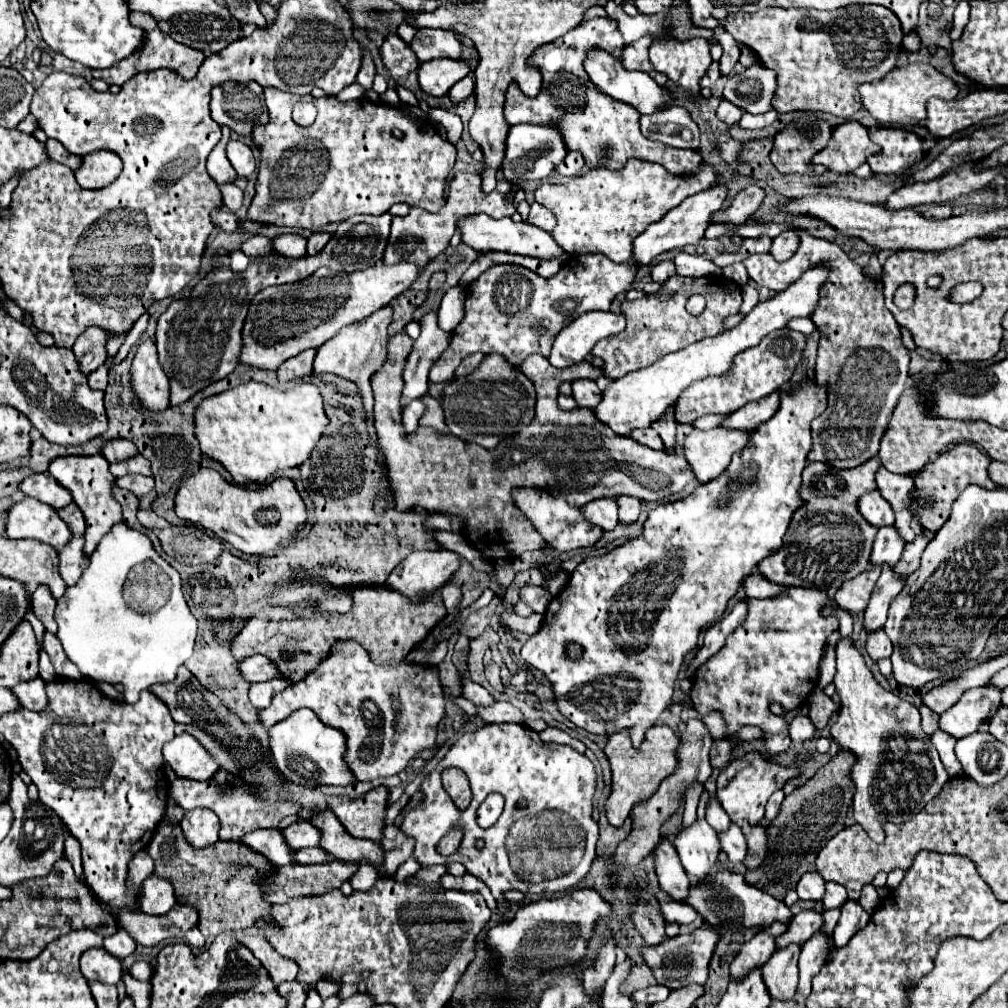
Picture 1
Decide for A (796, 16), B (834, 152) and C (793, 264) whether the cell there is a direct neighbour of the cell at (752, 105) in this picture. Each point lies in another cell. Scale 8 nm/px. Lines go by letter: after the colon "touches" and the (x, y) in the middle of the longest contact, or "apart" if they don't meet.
A: touches (777, 80)
B: apart
C: apart

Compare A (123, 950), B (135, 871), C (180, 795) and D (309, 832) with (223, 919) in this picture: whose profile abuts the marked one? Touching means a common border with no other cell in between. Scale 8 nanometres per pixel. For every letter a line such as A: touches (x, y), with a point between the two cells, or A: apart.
A: apart
B: touches (151, 858)
C: touches (227, 840)
D: apart

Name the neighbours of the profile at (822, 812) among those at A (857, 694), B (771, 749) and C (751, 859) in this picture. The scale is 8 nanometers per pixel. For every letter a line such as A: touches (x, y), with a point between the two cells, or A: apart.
A: touches (849, 773)
B: apart
C: touches (766, 847)

